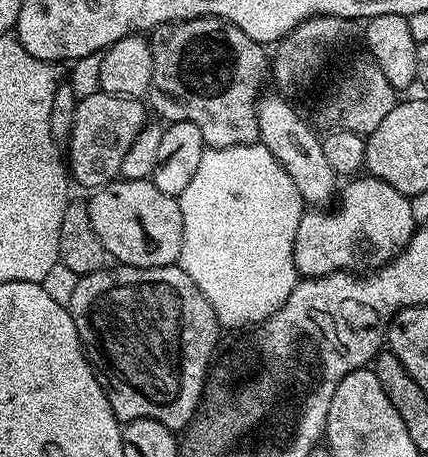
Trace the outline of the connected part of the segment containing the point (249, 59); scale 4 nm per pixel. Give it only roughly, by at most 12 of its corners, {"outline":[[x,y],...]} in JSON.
{"outline":[[223,18],[149,31],[148,102],[211,150],[259,141],[268,50]]}

